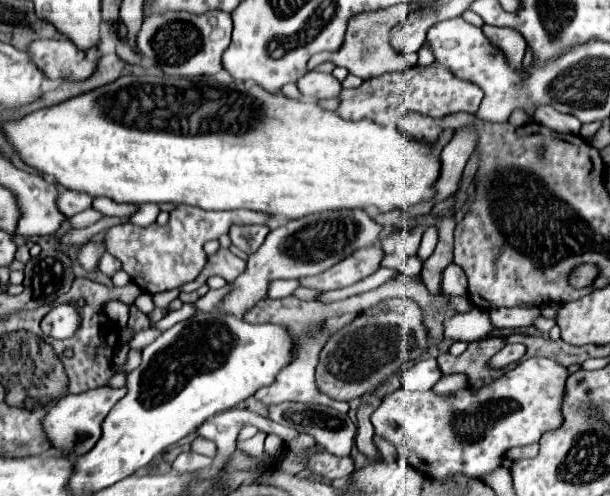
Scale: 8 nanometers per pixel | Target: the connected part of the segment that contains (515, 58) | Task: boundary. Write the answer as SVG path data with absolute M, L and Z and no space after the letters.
M485 24L483 26L483 32L485 36L505 52L507 56L507 62L515 68L519 68L523 64L523 54L525 54L525 48L527 48L527 42L523 40L523 36L517 32L517 30L511 30L511 28L497 28L497 26L489 26Z

